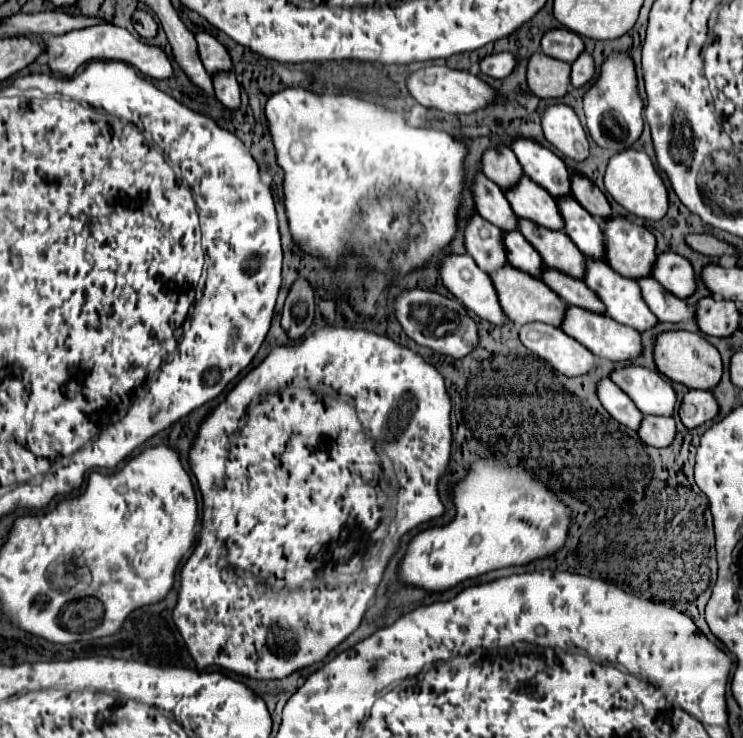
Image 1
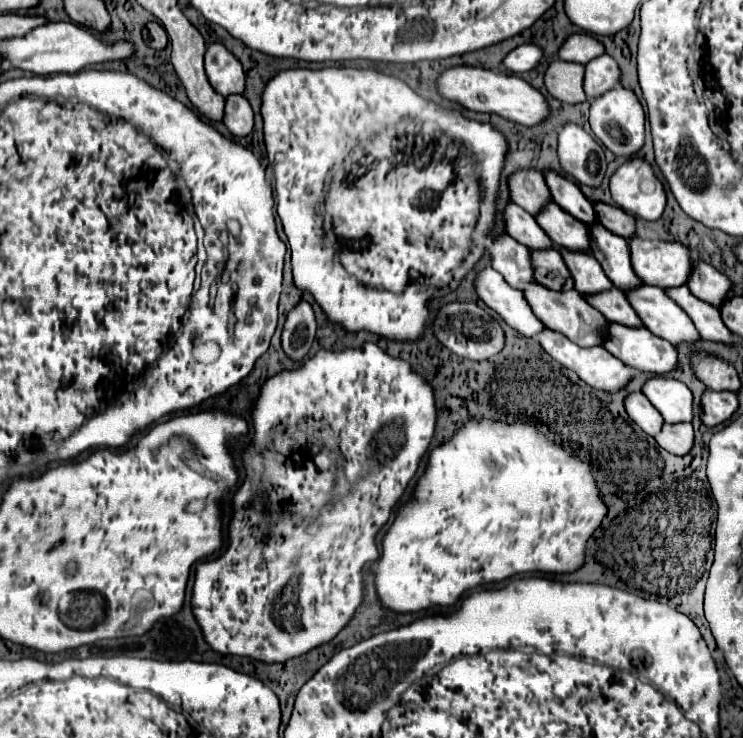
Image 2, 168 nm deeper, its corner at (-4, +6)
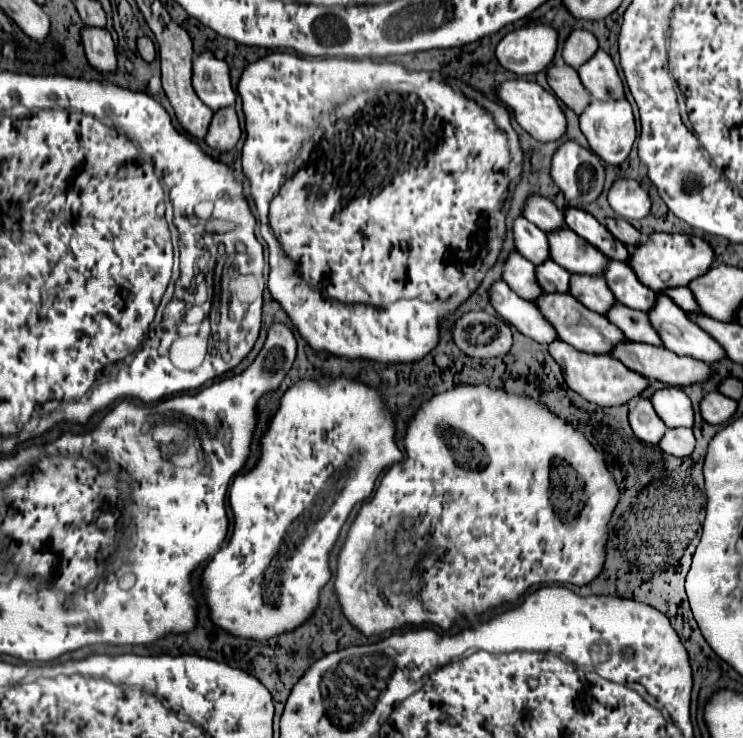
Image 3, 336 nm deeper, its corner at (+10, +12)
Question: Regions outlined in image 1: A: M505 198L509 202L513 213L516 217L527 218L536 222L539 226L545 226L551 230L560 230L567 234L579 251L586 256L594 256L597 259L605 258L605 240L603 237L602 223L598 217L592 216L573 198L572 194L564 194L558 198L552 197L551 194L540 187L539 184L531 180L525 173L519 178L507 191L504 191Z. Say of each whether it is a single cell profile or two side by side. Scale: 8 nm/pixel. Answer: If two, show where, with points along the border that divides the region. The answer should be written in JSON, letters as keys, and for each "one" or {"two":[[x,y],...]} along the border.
{"A":{"two":[[555,198],[558,212],[562,217],[562,230]]}}

